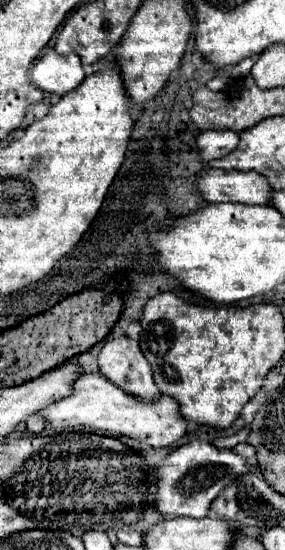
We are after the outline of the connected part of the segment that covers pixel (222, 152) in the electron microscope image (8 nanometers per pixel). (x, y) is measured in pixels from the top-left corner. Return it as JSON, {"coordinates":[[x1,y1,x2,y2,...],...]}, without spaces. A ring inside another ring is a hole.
{"coordinates":[[204,130,198,136,198,148,204,162,226,156,240,142,240,132,232,130]]}

